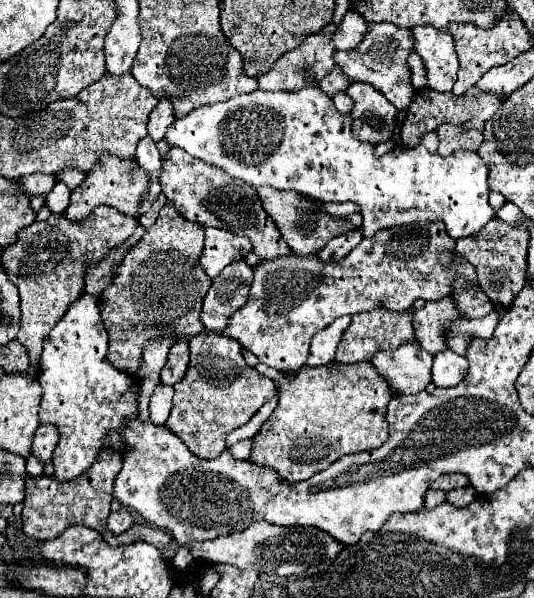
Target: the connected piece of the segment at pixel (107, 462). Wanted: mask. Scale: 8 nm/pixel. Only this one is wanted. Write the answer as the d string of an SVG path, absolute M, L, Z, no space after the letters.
M100 449L96 461L82 473L76 477L76 481L56 481L56 477L48 477L48 475L40 475L40 477L32 477L26 473L26 499L24 499L24 509L22 509L22 531L28 537L34 539L54 539L58 537L66 527L70 525L86 525L92 529L98 529L104 539L110 545L130 545L134 541L146 541L152 543L154 547L162 547L168 545L172 541L172 537L156 527L132 527L126 533L120 535L112 535L106 527L106 517L108 517L108 509L112 503L112 489L114 489L114 479L116 473L120 473L120 465L122 465L122 455L118 451L112 449Z

